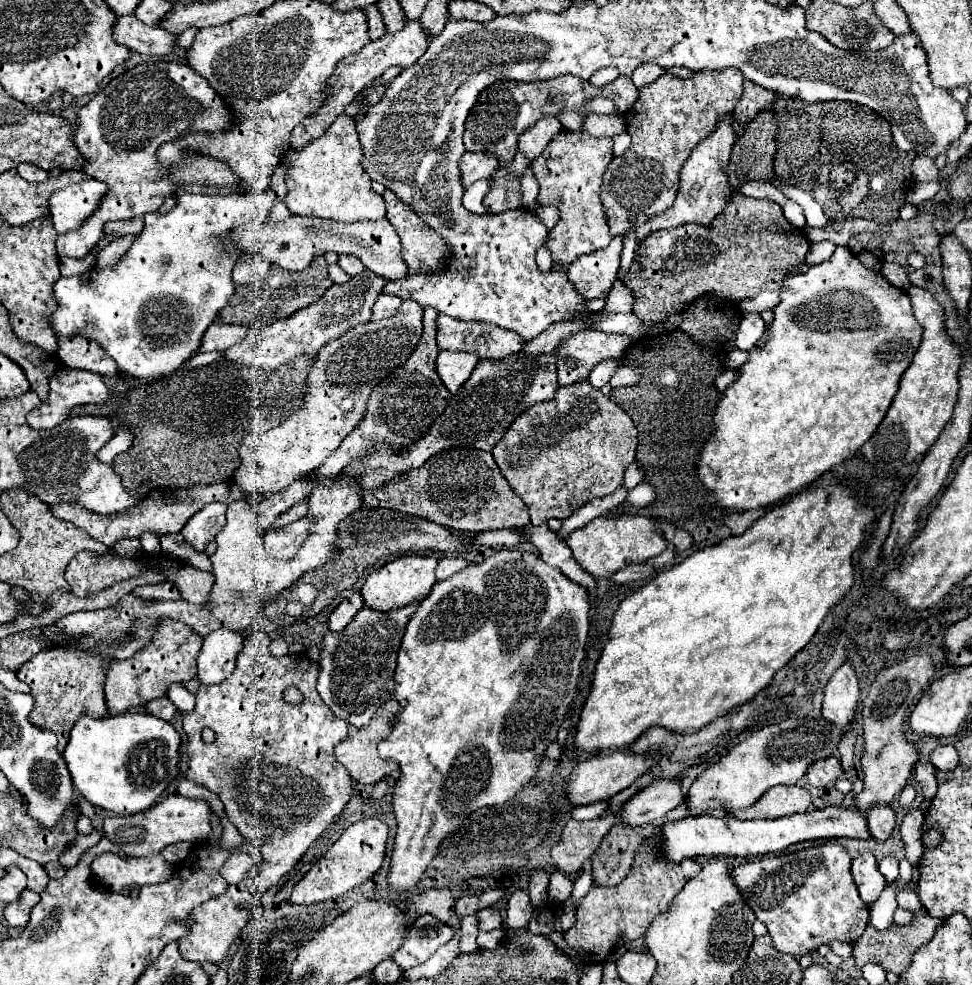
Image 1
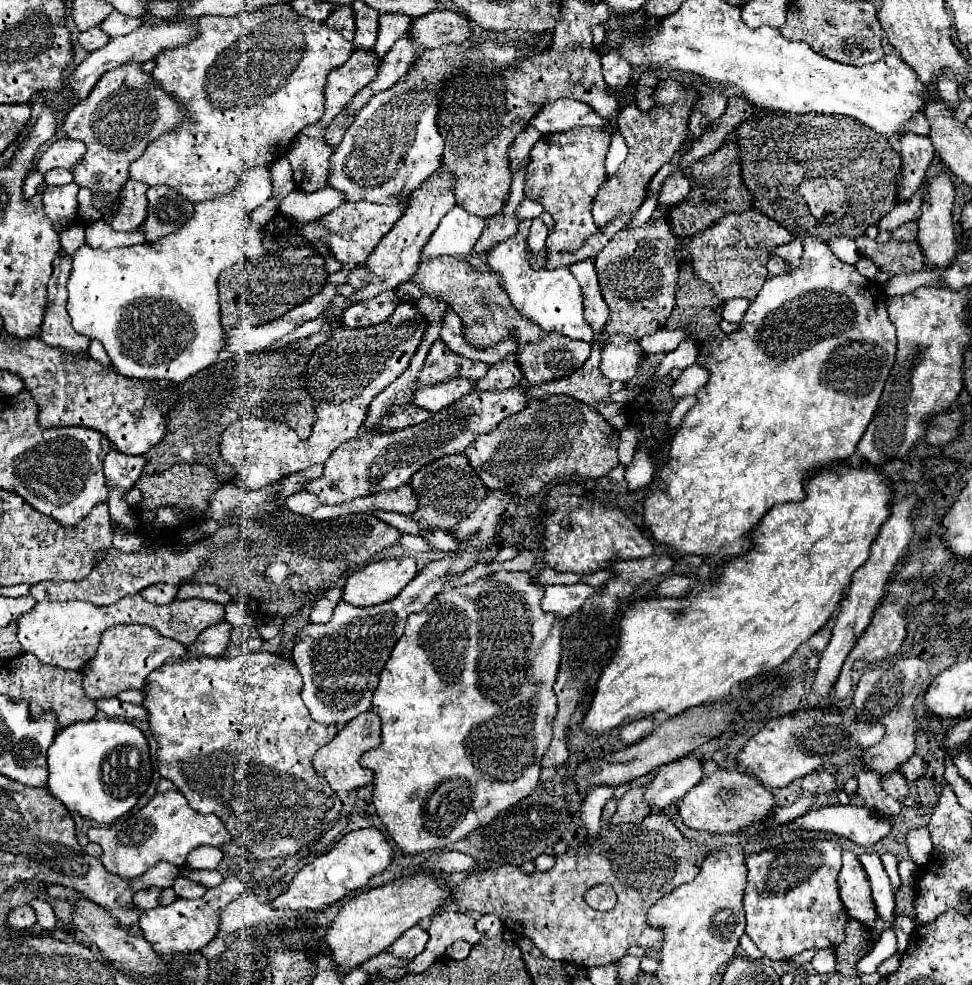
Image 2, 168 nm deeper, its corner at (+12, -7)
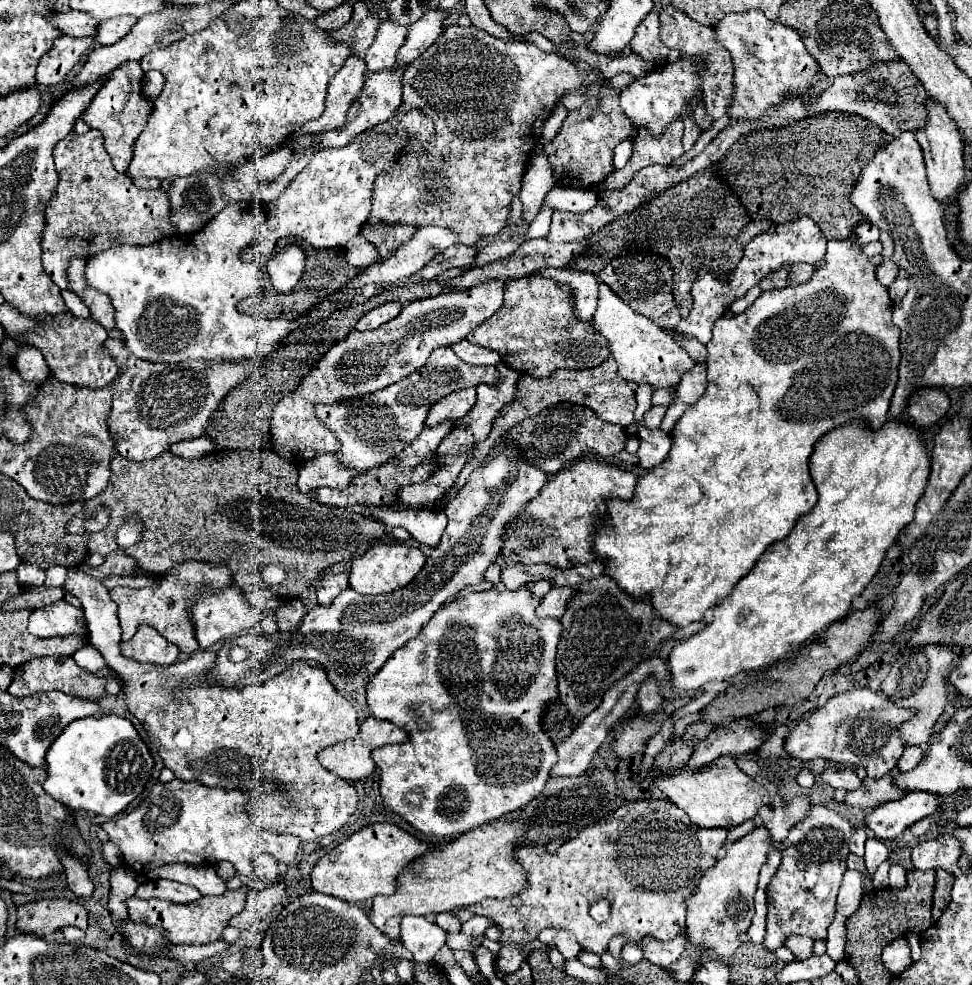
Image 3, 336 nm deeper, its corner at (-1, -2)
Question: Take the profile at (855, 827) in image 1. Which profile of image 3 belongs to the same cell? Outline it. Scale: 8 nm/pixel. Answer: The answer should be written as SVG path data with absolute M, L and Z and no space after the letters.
M910 791L902 799L878 805L866 817L866 825L876 837L892 839L916 821L934 815L940 809L940 805L942 801L938 795L926 791Z

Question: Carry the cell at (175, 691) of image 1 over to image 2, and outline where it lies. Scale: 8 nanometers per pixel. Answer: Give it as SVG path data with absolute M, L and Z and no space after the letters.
M127 690L127 692L123 692L123 694L119 694L117 698L121 698L121 700L125 700L125 702L133 702L133 704L143 704L145 702L145 698L147 698L147 694L143 692L143 690Z

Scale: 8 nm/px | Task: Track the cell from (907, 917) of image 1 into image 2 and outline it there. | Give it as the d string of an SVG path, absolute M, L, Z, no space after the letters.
M849 850L843 852L843 868L839 872L839 894L847 914L865 924L867 928L872 928L877 922L877 908L873 902L871 886L859 858Z

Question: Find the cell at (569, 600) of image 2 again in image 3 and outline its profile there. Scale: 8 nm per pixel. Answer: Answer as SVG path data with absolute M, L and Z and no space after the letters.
M552 587L552 589L544 595L542 603L536 607L536 615L538 615L540 619L546 619L546 617L560 619L562 613L564 613L564 609L566 609L566 607L564 607L566 601L570 601L570 589L566 589L566 587Z

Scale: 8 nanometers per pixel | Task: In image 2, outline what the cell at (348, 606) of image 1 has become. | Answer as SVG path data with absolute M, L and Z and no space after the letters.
M339 588L329 590L329 592L317 602L317 606L311 610L311 622L313 622L313 624L329 622L331 616L333 616L335 606L337 606L339 602L341 602L341 590L339 590Z

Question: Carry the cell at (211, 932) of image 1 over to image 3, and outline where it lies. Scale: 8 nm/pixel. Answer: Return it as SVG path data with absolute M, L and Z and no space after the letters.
M242 887L238 891L228 891L222 897L202 897L194 903L188 905L180 905L180 903L172 903L172 901L162 901L162 899L138 899L138 897L130 897L126 901L128 907L128 915L134 923L148 923L150 927L160 927L166 931L166 937L170 939L170 943L184 943L184 945L202 945L202 943L212 943L212 935L220 935L222 929L226 927L228 917L238 915L244 905L246 905L246 897L248 897L250 889Z

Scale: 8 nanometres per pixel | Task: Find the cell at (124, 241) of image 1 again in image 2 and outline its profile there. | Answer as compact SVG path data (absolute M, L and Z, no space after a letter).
M167 186L149 188L147 200L147 220L143 222L141 230L145 234L145 242L155 242L173 230L179 230L183 222L189 220L189 214L193 214L193 204L185 202L185 198Z

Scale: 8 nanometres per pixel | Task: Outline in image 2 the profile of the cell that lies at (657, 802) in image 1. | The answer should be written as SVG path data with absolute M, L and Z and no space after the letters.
M693 756L679 758L661 766L655 778L647 784L645 802L655 806L657 810L665 810L667 806L679 802L693 786L701 780L701 760Z

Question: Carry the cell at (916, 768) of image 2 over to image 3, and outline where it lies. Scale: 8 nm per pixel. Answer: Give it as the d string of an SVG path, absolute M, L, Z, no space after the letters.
M908 745L906 749L904 749L904 753L902 753L902 757L898 759L898 769L900 771L912 771L918 763L920 763L920 759L922 759L922 747L912 747L912 745Z

